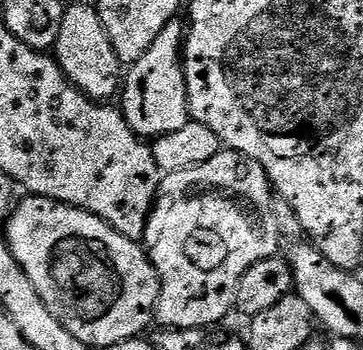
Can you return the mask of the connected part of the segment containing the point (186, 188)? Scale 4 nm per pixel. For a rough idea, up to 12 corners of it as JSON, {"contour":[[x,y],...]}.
{"contour":[[227,149],[161,178],[142,240],[161,328],[233,314],[281,254],[274,188]]}

